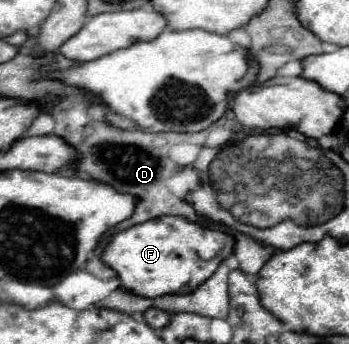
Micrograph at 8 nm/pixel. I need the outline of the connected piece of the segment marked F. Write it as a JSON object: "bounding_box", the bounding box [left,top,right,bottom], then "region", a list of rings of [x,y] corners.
{"bounding_box":[103,215,233,297],"region":[[[165,215],[113,235],[111,243],[103,251],[103,261],[117,271],[123,289],[131,289],[135,295],[155,297],[193,291],[199,283],[211,277],[215,271],[215,259],[225,261],[229,255],[233,255],[233,249],[233,235],[203,227],[183,217]]]}

